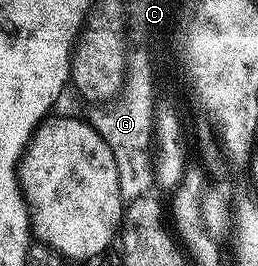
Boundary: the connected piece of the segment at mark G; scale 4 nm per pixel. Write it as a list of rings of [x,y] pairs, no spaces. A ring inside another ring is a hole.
[[[137,63],[129,64],[117,95],[106,102],[96,103],[89,115],[90,124],[95,127],[97,134],[101,134],[101,138],[105,138],[109,150],[113,150],[113,162],[117,162],[117,186],[121,186],[124,202],[148,195],[155,184],[155,173],[151,169],[157,107],[155,95],[157,89],[153,75]]]

